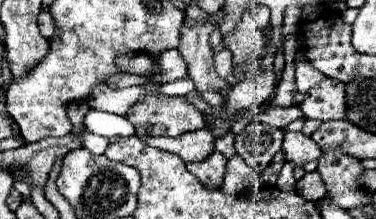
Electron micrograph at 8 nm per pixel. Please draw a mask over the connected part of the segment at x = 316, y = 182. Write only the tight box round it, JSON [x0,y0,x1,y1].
[297,171,326,201]

